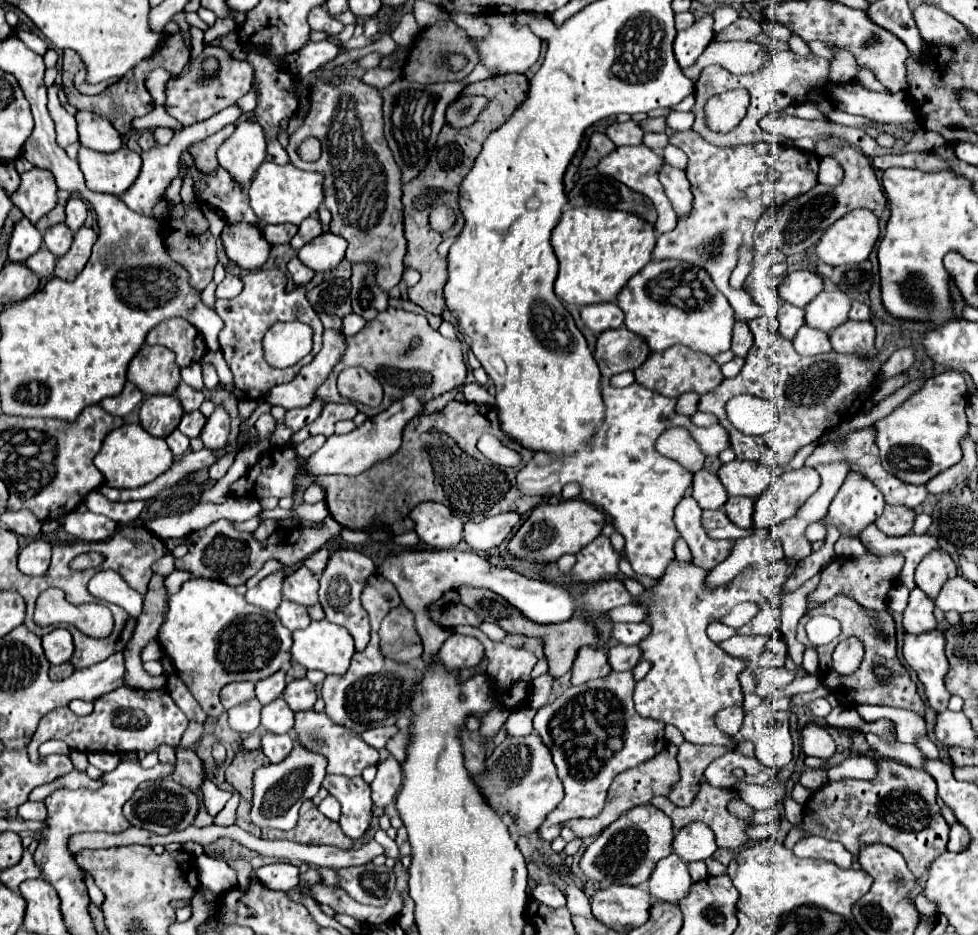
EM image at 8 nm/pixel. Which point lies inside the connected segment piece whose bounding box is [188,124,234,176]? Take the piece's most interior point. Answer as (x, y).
(203, 153)

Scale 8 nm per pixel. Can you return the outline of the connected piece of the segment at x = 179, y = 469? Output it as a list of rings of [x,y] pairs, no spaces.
[[[236,442],[228,444],[218,456],[214,456],[214,452],[210,450],[200,450],[200,452],[188,452],[184,454],[180,460],[176,460],[172,464],[172,468],[168,472],[164,472],[162,476],[158,476],[152,484],[146,484],[142,488],[136,489],[118,489],[110,486],[102,486],[100,492],[112,500],[112,502],[130,502],[130,500],[152,500],[156,498],[162,490],[174,486],[174,484],[180,484],[182,480],[188,480],[194,472],[202,470],[202,468],[210,468],[222,454],[230,452],[230,450],[236,450]]]

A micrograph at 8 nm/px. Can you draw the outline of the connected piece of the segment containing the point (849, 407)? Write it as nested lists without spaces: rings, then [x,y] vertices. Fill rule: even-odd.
[[[764,316],[748,322],[750,332],[754,334],[754,344],[746,354],[746,362],[742,372],[736,378],[724,378],[712,392],[700,398],[700,410],[718,416],[720,424],[730,432],[732,448],[738,460],[756,460],[766,464],[772,470],[786,468],[786,464],[796,456],[796,452],[812,442],[818,442],[824,434],[832,428],[842,424],[844,420],[852,418],[856,412],[862,410],[864,400],[880,386],[880,368],[888,362],[888,358],[912,344],[910,338],[888,340],[884,350],[876,352],[876,356],[854,356],[854,354],[838,354],[826,352],[810,358],[802,358],[792,348],[790,340],[784,340],[778,332],[778,322],[770,322]],[[738,394],[754,394],[760,398],[770,400],[776,404],[780,422],[778,426],[764,434],[764,436],[746,436],[740,434],[730,420],[726,418],[726,404],[728,398]]]

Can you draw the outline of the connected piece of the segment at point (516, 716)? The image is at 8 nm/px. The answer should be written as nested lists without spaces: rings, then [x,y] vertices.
[[[532,708],[514,711],[509,715],[502,728],[512,737],[528,735],[533,729],[532,722],[536,713],[537,711]]]

